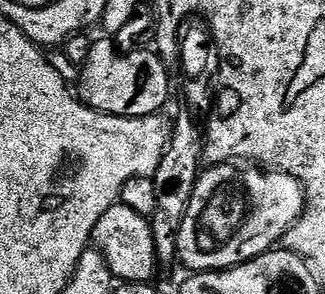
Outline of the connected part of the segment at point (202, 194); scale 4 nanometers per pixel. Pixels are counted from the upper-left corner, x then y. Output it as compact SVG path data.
M222 163L219 165L209 165L197 178L197 186L191 195L191 203L187 207L187 219L183 219L183 231L179 231L179 243L177 244L177 261L185 264L189 271L207 273L214 269L233 269L236 265L247 263L259 255L268 253L284 238L285 233L305 211L305 188L300 181L296 181L291 175L280 171L262 171L253 163Z

